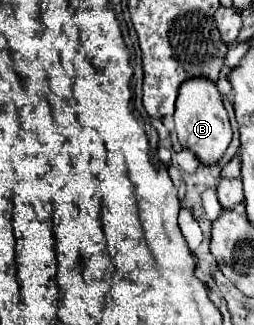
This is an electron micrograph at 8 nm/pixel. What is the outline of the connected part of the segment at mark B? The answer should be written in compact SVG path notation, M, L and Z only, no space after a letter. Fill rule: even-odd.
M188 79L182 83L176 99L176 135L184 149L190 149L198 161L206 167L214 167L220 163L222 155L226 153L230 141L232 141L232 129L228 121L228 113L222 105L222 95L218 93L216 84L206 79Z

